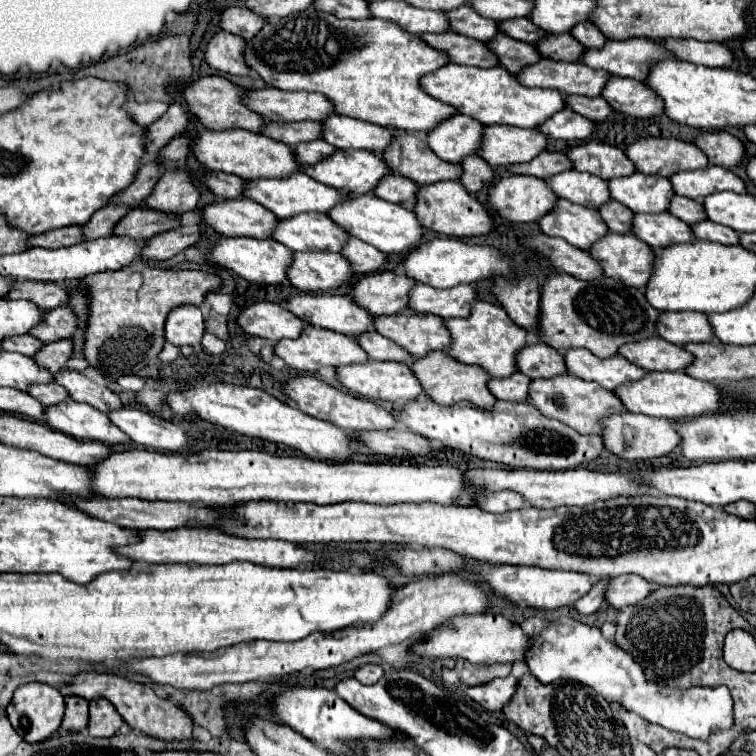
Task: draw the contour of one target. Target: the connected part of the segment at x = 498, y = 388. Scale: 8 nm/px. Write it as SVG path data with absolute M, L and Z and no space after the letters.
M514 372L508 378L492 378L488 382L488 390L498 400L508 400L508 402L526 402L528 386L530 386L530 378L524 376L522 372Z

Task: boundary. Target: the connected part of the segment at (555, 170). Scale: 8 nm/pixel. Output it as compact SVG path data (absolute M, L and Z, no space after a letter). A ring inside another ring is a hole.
M540 152L526 164L514 164L508 166L508 172L512 174L530 174L536 178L550 178L554 174L560 174L564 170L570 170L572 164L562 152Z

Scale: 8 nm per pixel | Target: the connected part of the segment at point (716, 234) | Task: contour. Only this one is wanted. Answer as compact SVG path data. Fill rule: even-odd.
M704 220L700 224L692 224L692 234L698 240L710 240L710 242L720 242L720 244L738 244L738 232L734 232L732 228L720 226L716 222Z

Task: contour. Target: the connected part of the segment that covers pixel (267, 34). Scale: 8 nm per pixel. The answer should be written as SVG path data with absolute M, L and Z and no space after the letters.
M314 6L312 8L306 8L302 12L294 12L292 16L284 16L280 20L276 18L270 18L266 24L264 24L264 30L260 30L260 34L256 34L252 38L252 42L246 42L244 46L244 60L248 64L250 70L254 70L266 84L272 84L274 88L280 88L280 90L306 90L306 92L320 92L324 94L332 106L334 106L334 112L340 114L340 116L350 116L350 118L356 118L356 120L368 120L370 124L380 124L384 128L398 128L398 130L406 130L406 132L428 132L432 130L438 122L442 122L444 118L450 118L454 112L452 106L440 102L440 100L434 100L432 96L428 96L422 86L420 86L420 78L428 72L434 72L438 68L442 68L444 64L448 64L448 60L444 58L446 54L444 52L438 52L438 50L432 50L426 42L422 42L420 36L416 34L410 34L406 30L402 30L398 24L394 22L386 22L386 20L380 20L380 18L366 18L366 20L340 20L328 12L322 12L322 10L316 10Z

